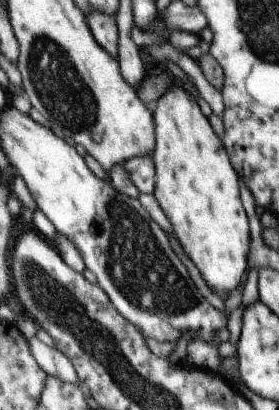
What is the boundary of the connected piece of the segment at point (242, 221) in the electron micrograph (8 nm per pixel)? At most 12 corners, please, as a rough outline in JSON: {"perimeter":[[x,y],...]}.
{"perimeter":[[197,99],[154,111],[153,191],[204,281],[242,283],[240,178]]}

